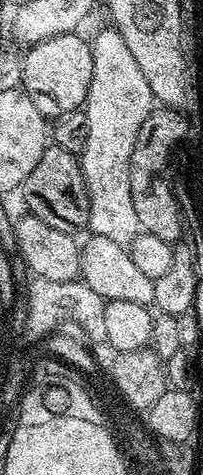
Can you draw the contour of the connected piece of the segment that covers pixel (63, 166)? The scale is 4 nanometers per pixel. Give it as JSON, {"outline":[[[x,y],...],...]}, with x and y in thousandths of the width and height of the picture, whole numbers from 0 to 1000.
{"outline":[[[232,307],[192,341],[99,394],[108,421],[138,446],[207,461],[276,484],[379,491],[379,480],[419,482],[443,461],[443,429],[424,421],[424,385],[404,347],[369,322],[281,307]]]}

